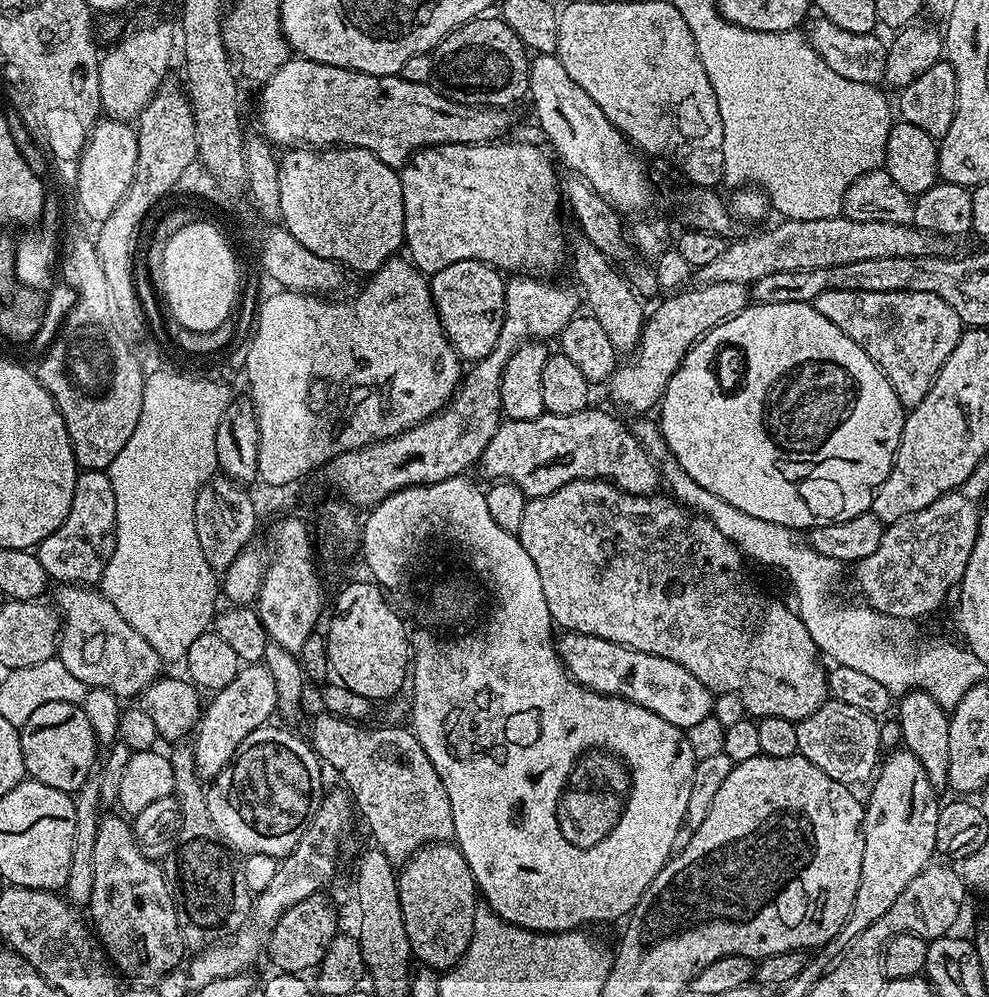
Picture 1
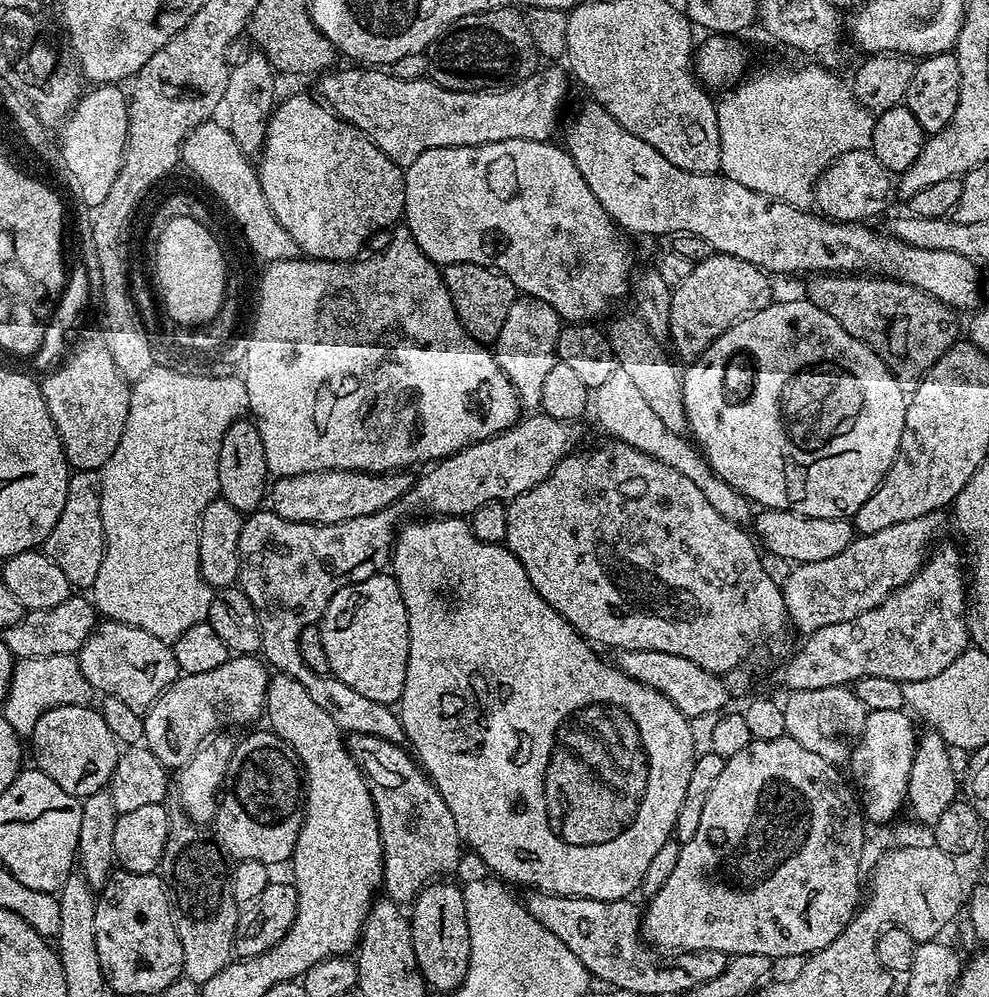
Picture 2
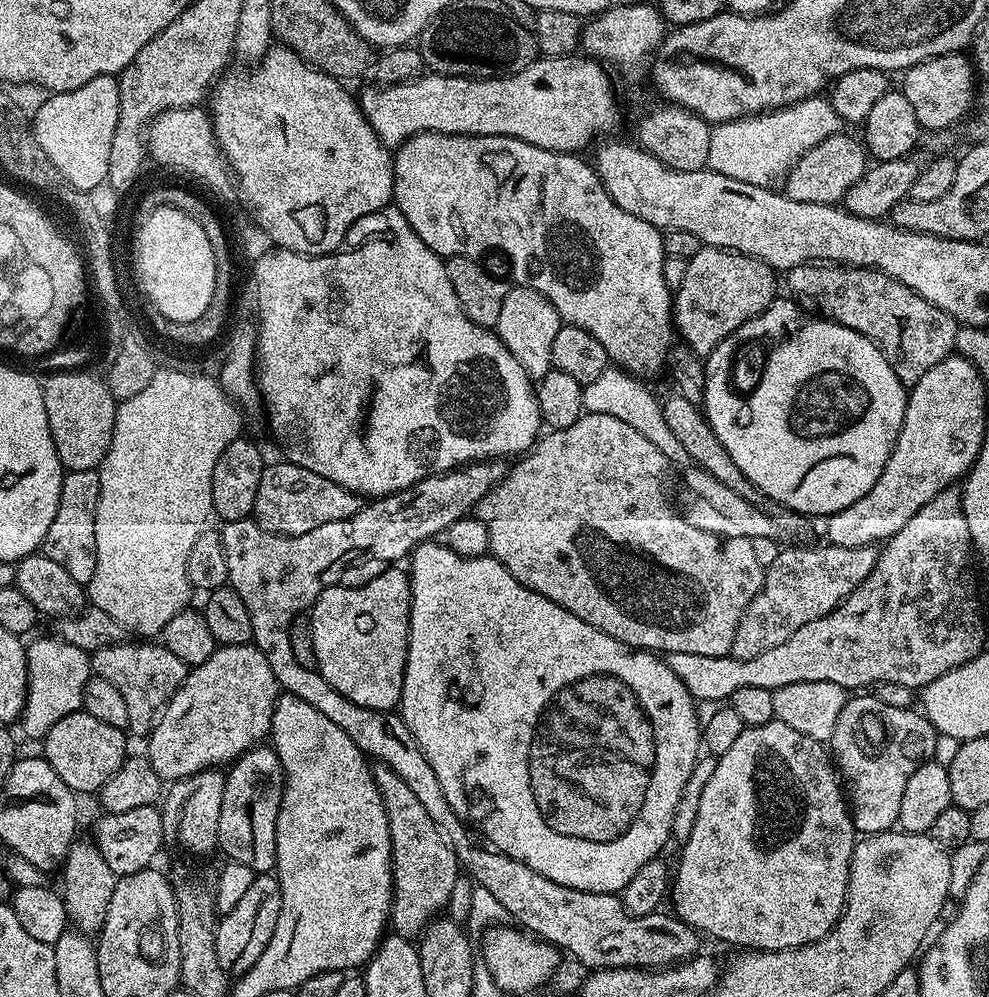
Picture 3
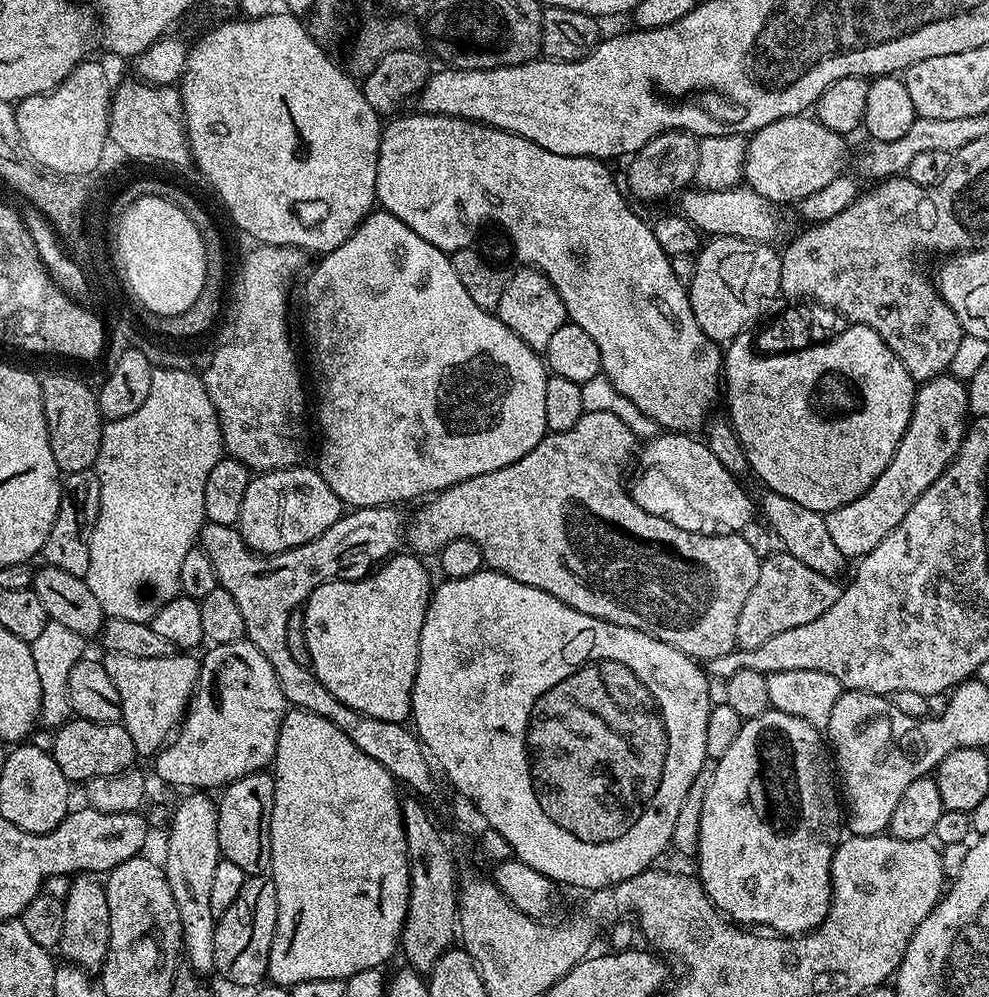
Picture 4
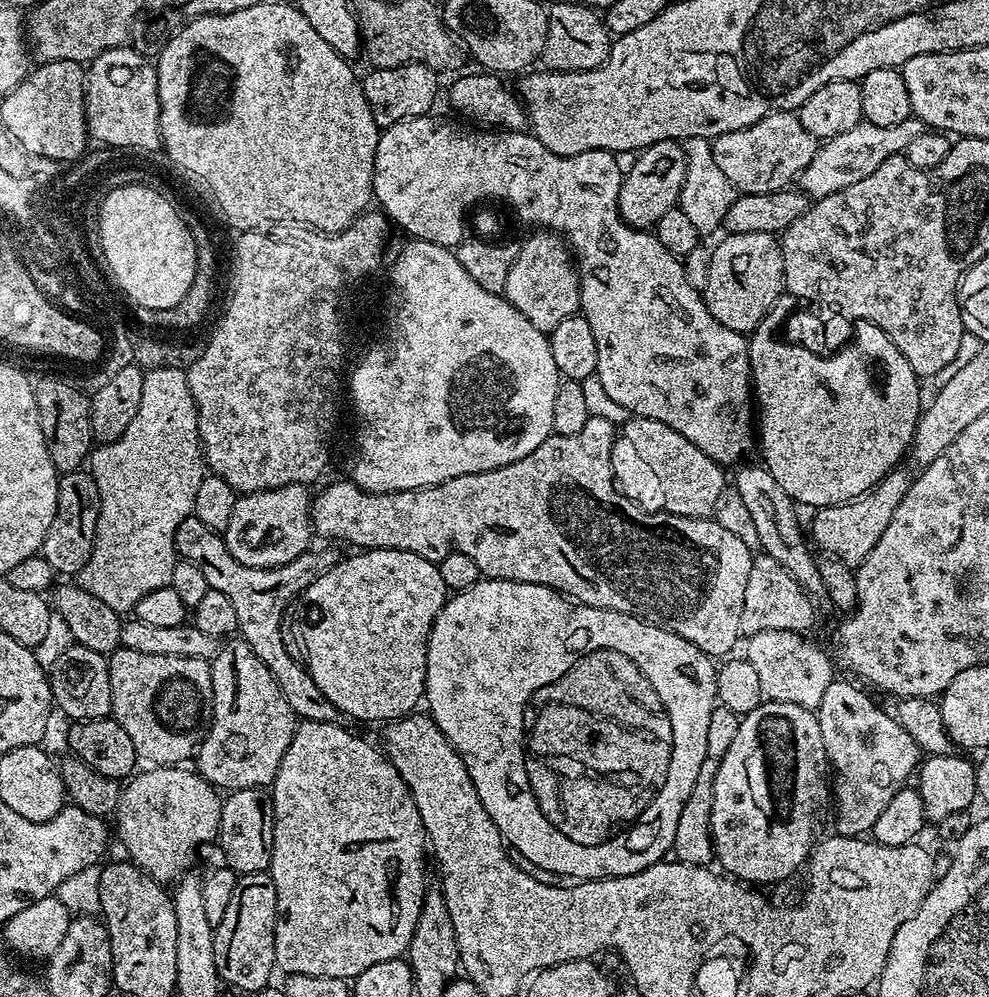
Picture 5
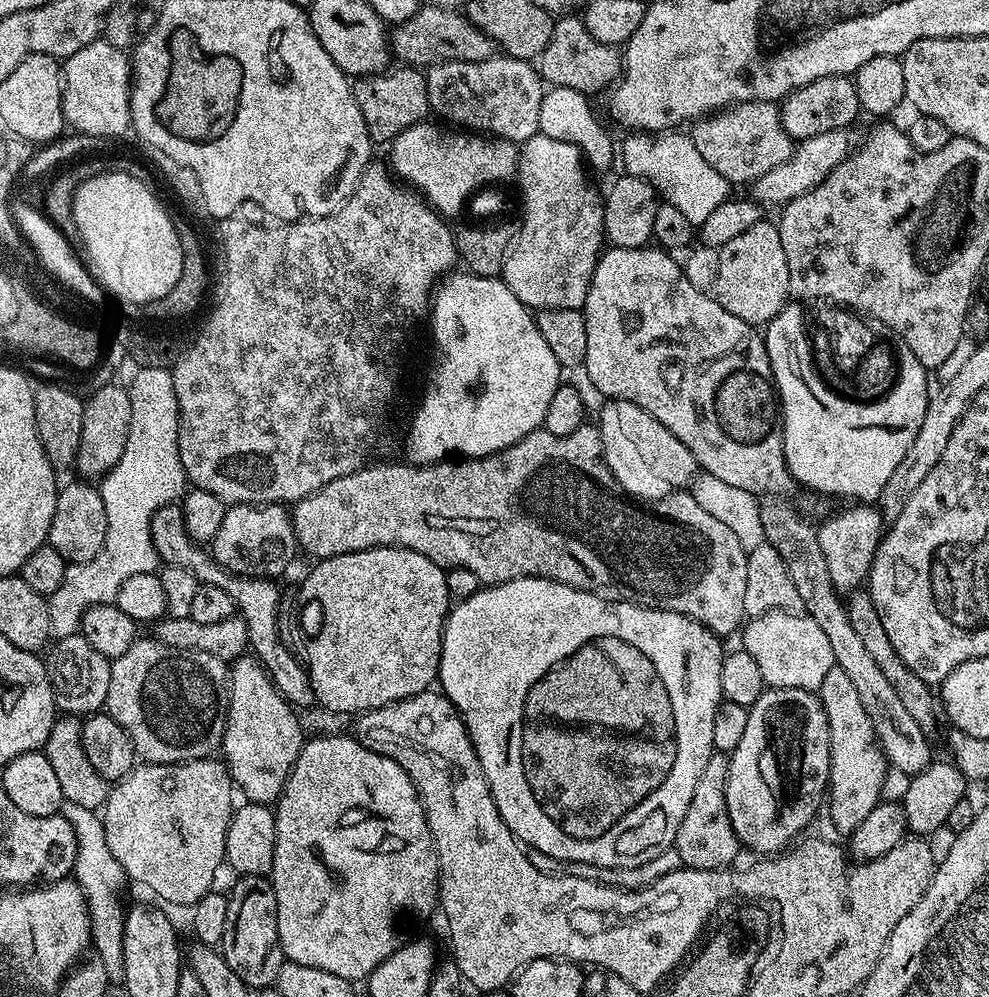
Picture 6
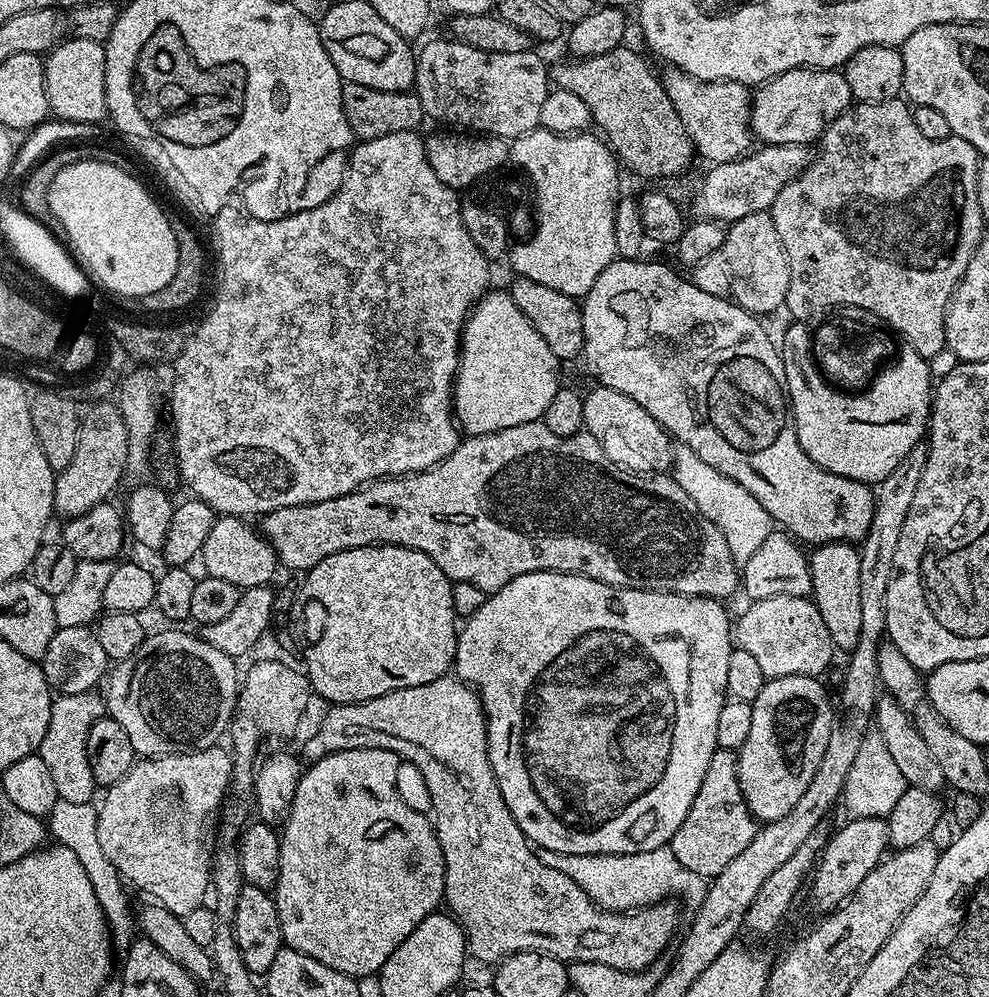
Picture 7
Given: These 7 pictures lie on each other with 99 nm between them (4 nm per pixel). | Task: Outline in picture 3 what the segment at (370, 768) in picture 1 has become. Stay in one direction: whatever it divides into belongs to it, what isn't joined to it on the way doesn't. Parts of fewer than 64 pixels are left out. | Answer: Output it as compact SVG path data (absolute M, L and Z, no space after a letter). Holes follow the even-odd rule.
M377 763L374 768L376 785L382 794L382 802L386 806L388 825L390 826L390 842L392 843L392 915L390 928L393 933L407 940L415 941L424 935L428 925L441 915L440 912L452 900L456 892L456 883L462 877L460 859L454 854L452 843L445 836L444 831L437 826L434 818L418 802L418 797L406 786L389 764Z

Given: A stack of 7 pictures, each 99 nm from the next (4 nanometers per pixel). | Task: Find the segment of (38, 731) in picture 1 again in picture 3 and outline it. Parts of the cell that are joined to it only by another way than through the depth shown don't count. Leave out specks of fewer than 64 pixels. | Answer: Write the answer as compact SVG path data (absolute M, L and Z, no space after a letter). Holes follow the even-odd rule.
M81 710L66 714L66 718L61 718L50 730L50 734L46 734L42 741L42 755L50 762L50 766L54 766L54 774L58 774L58 778L62 778L62 782L66 782L72 792L96 794L123 766L130 752L127 739L129 737L125 729L98 722L94 714Z

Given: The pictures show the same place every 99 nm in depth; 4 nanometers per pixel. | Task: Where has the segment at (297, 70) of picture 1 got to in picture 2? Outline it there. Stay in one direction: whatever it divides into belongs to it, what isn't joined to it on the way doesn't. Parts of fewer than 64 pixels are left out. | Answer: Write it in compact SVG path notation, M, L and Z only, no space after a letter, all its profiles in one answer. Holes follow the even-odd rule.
M348 66L319 77L318 96L337 116L366 134L400 168L406 169L426 150L478 146L507 140L551 141L560 107L568 96L570 76L563 67L544 66L508 88L487 92L450 90L430 78L403 80L376 66Z

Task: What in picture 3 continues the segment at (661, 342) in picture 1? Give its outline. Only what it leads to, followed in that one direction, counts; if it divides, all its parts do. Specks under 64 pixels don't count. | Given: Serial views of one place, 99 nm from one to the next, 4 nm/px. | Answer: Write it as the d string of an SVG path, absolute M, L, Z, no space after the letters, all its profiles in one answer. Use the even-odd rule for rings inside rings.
M702 246L698 254L694 254L686 266L686 276L682 284L674 291L674 328L679 339L687 344L697 356L708 357L730 334L738 330L750 318L760 316L777 299L777 273L766 262L753 256L743 256L741 252L729 252L727 248L710 248Z

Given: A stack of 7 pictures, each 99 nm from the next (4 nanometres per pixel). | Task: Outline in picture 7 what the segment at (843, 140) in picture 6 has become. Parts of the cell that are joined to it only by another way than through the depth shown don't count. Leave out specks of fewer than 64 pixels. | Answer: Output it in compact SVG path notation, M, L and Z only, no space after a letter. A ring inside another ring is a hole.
M764 144L758 148L737 160L714 164L707 169L709 172L692 200L692 208L699 219L731 222L746 218L746 214L769 211L778 190L810 163L809 149L802 144Z

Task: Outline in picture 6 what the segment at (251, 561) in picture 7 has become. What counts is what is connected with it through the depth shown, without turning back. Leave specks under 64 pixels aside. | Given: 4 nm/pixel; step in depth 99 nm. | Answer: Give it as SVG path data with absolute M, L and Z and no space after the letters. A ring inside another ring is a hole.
M233 504L225 507L222 527L219 528L218 534L214 534L210 555L217 564L235 576L280 578L280 575L287 570L288 563L298 556L291 511L282 504Z

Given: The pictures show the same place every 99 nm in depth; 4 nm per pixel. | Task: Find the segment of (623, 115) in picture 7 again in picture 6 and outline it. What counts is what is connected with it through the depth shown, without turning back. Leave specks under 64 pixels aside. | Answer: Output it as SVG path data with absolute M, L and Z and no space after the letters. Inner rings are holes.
M579 15L562 16L553 23L550 42L546 42L546 50L542 50L538 57L538 71L545 85L578 90L585 94L603 93L609 85L620 79L622 52L619 47L594 42L594 38L590 38L584 29Z

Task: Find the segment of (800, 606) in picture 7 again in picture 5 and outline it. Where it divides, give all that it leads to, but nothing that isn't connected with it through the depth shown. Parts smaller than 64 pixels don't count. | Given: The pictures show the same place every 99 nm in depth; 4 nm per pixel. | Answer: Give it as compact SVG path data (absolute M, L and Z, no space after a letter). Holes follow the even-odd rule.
M768 630L760 631L747 639L746 659L750 662L750 666L754 666L755 672L758 673L765 700L794 702L798 706L813 710L819 708L822 702L822 694L826 694L826 686L830 686L830 682L834 678L834 672L832 672L831 658L818 645L810 642L808 638L798 632Z

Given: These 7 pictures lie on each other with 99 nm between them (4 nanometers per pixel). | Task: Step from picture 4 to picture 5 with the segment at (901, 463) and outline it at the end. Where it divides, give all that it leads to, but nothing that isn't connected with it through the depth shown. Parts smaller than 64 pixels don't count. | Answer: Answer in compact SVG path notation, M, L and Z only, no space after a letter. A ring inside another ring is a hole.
M893 470L888 472L879 480L878 483L870 489L869 492L859 496L856 500L847 500L841 504L831 504L825 508L815 509L812 520L812 532L810 528L810 536L813 541L815 539L825 549L825 553L837 556L842 562L859 566L866 558L866 554L870 554L870 550L874 550L874 546L878 542L878 538L882 538L886 526L890 526L890 518L894 518L894 510L898 510L898 502L902 502L902 498L906 494L910 483L910 476L901 470Z

